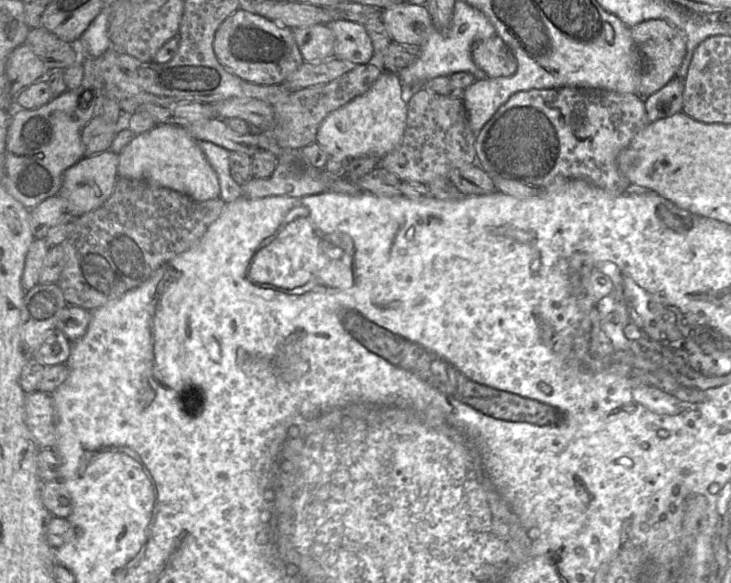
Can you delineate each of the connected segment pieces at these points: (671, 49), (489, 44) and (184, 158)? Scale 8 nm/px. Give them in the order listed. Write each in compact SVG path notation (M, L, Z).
M662 19L643 21L631 27L630 32L643 59L643 70L637 95L647 98L675 78L686 54L684 33L671 22Z
M498 34L474 41L470 54L473 62L490 78L511 76L518 68L515 55Z
M160 124L136 135L119 153L118 177L144 180L149 184L185 194L195 201L220 197L220 184L206 156L183 126Z

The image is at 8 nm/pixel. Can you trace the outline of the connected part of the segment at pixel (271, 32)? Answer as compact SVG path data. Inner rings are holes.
M241 8L221 23L214 36L213 48L223 67L241 79L259 85L281 84L304 63L290 28Z

